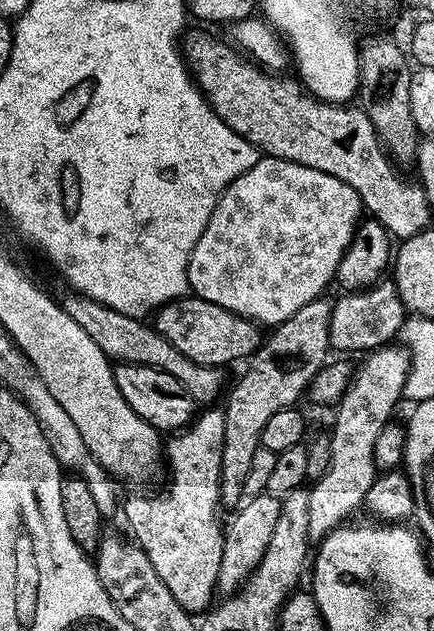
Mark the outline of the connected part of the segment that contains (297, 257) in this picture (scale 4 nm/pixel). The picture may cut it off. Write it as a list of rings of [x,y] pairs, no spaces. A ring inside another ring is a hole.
[[[264,156],[253,171],[223,190],[213,219],[209,219],[209,227],[205,227],[205,235],[197,243],[187,268],[191,293],[263,327],[284,325],[297,311],[320,300],[335,272],[340,272],[343,257],[356,238],[356,232],[351,230],[351,221],[359,221],[355,213],[362,217],[365,213],[362,199],[355,201],[357,191],[351,193],[353,187],[343,189],[345,183],[339,185],[340,182],[333,175]]]

